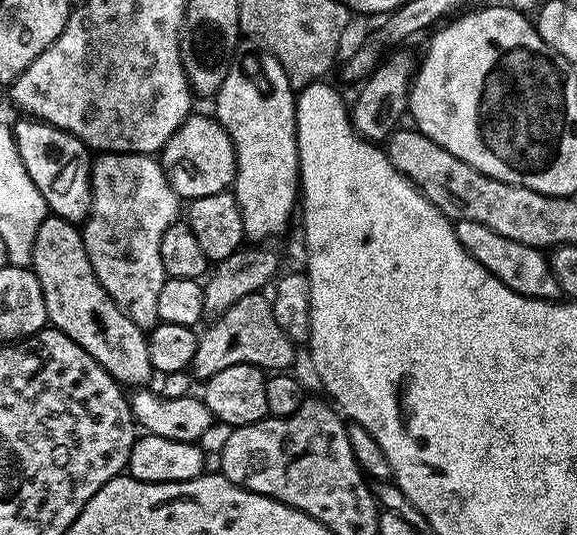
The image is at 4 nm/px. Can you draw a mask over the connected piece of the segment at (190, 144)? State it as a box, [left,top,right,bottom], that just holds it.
[159,114,236,200]

